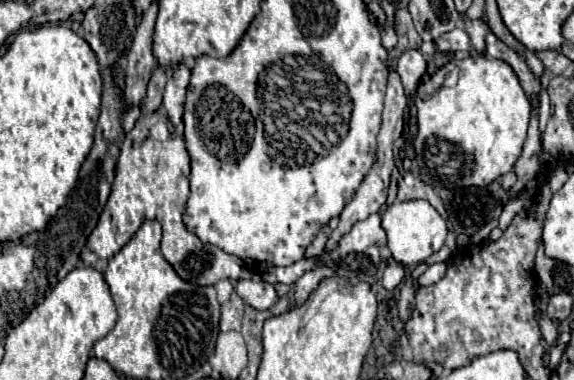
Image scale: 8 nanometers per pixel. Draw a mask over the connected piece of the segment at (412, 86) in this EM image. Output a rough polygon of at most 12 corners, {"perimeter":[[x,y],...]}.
{"perimeter":[[406,50],[396,72],[406,94],[416,92],[426,60],[418,50]]}

